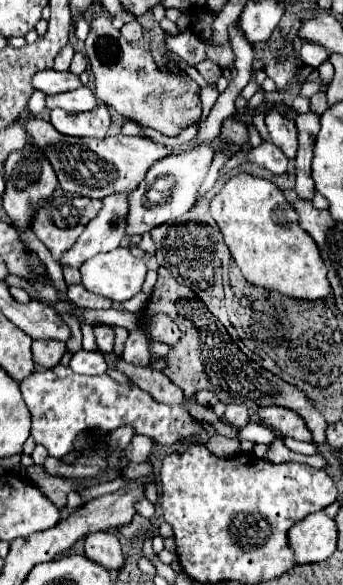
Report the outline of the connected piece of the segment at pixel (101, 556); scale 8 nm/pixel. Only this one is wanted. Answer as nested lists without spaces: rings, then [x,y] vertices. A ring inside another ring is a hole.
[[[95,531],[85,535],[83,539],[85,555],[103,567],[117,569],[123,565],[123,553],[121,553],[121,543],[119,537],[109,533],[109,531]]]

